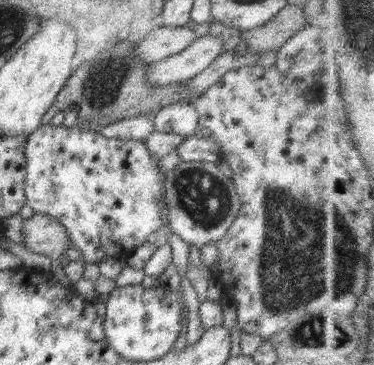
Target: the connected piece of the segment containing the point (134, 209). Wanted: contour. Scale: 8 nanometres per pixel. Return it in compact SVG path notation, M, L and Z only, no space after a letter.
M41 125L27 137L25 143L27 206L35 213L45 214L63 224L69 234L71 247L81 252L82 262L99 265L108 259L127 260L128 256L147 241L151 232L165 224L162 220L165 208L164 174L159 160L151 156L145 141L107 138L99 131L90 131L73 125Z

